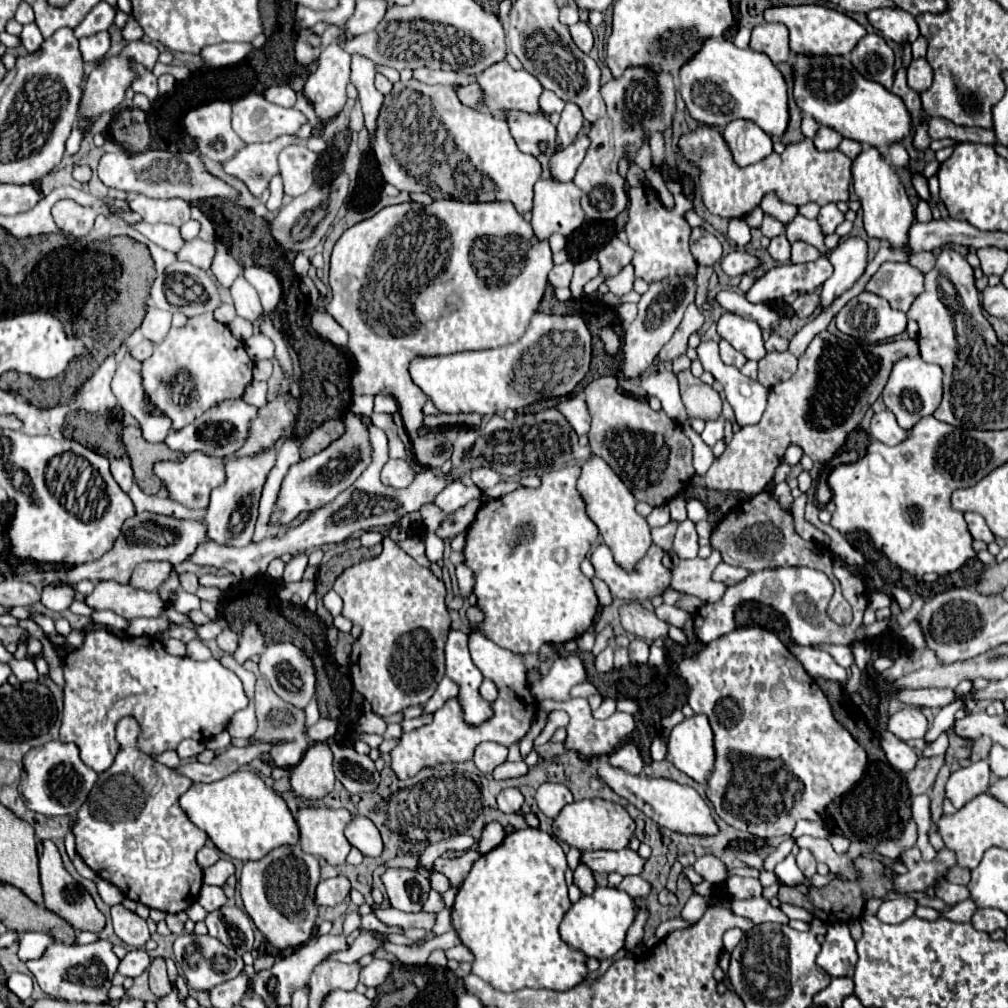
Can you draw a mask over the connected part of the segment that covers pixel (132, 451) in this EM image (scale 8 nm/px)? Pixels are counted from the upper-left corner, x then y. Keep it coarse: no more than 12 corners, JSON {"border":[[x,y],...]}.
{"border":[[137,426],[121,438],[135,482],[157,494],[161,480],[151,470],[157,460],[183,460],[165,444],[145,442]]}

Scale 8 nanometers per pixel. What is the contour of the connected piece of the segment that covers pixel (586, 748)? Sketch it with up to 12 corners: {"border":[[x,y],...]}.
{"border":[[585,698],[540,705],[565,710],[565,750],[605,756],[635,728],[633,716],[593,718]]}

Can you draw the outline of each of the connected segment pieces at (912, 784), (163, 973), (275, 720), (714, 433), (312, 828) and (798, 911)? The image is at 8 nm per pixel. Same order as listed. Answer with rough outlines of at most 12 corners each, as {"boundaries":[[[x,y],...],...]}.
{"boundaries":[[[945,756],[919,758],[907,774],[913,796],[931,790]],[[163,958],[149,966],[149,986],[155,994],[169,994],[171,984]],[[257,670],[255,740],[305,736],[305,712],[283,702]],[[723,418],[705,422],[701,438],[713,446],[723,438]],[[345,808],[299,810],[301,848],[345,864]],[[781,904],[787,918],[811,922],[813,916],[805,908]]]}

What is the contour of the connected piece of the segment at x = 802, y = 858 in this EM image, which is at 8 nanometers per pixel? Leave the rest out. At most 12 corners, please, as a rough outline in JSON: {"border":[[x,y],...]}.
{"border":[[799,850],[797,866],[805,878],[815,876],[815,858]]}

